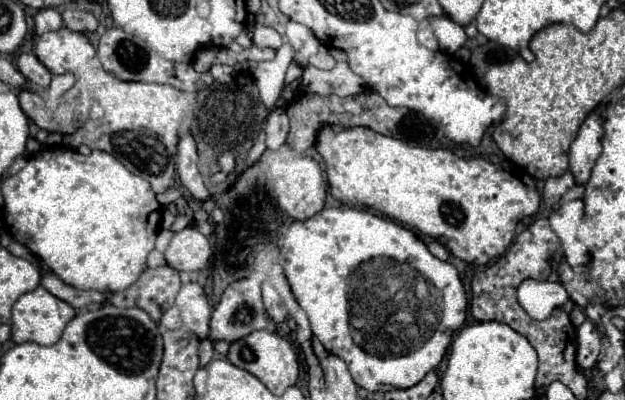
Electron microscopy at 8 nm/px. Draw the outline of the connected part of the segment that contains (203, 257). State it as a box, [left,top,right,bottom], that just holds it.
[164,229,210,271]

